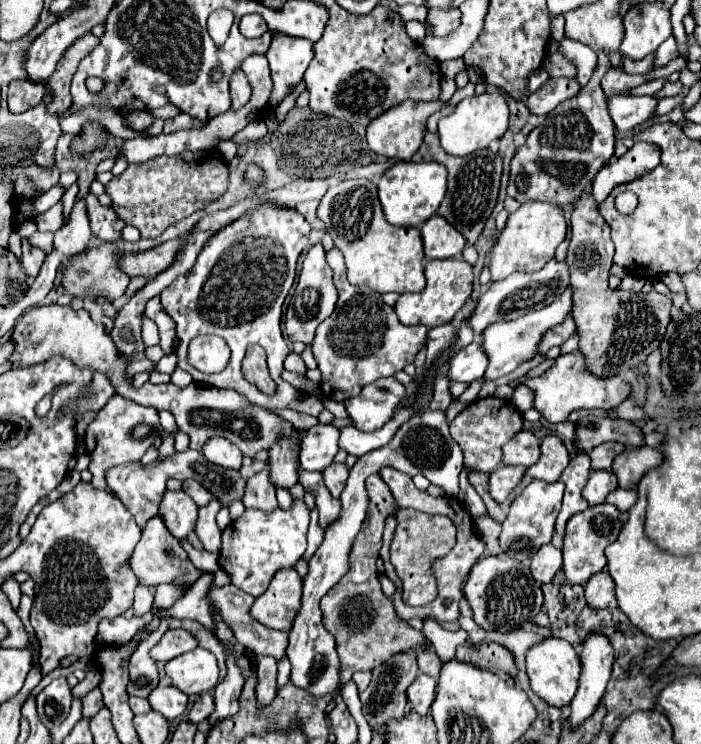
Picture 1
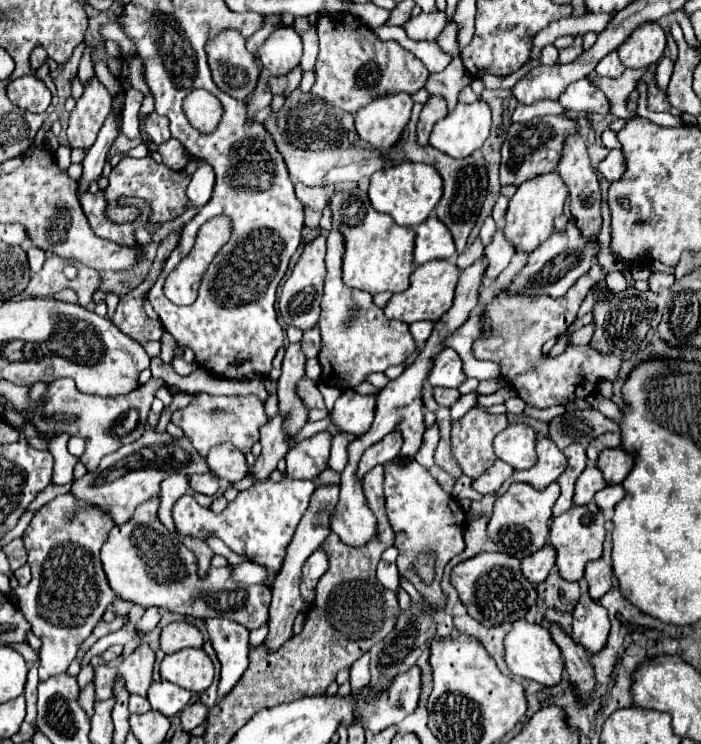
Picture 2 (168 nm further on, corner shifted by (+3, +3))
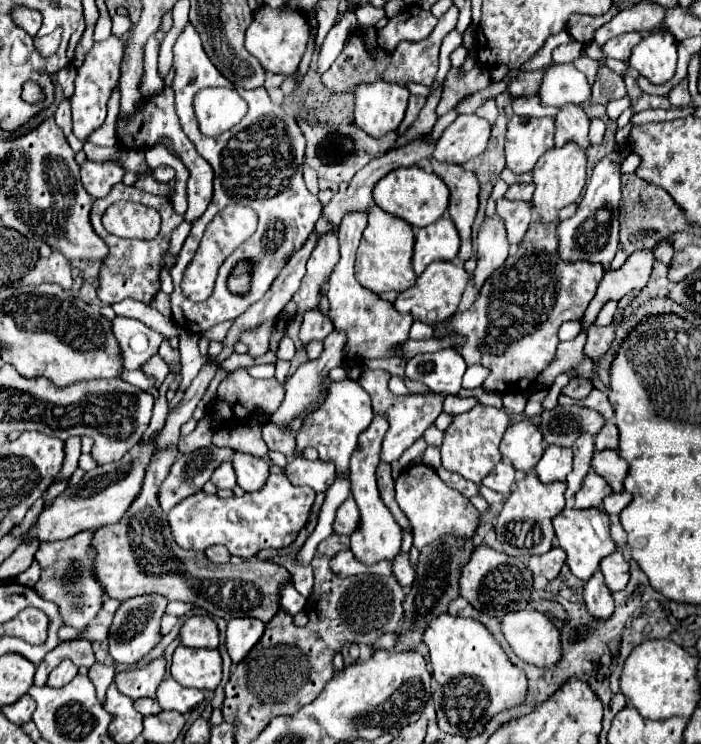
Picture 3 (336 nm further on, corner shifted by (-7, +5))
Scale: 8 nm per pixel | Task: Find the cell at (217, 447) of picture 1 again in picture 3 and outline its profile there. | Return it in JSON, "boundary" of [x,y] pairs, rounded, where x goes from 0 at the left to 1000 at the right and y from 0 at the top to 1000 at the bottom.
{"boundary":[[[337,609],[337,617],[331,622],[337,628],[340,652],[351,663],[371,660],[379,652],[379,644],[385,638],[382,620],[377,620],[371,614],[362,614],[362,612],[354,612],[354,609]]]}

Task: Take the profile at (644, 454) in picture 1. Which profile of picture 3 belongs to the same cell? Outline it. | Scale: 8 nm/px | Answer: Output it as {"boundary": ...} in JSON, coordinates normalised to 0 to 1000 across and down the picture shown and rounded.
{"boundary":[[[876,603],[850,606],[845,614],[845,633],[862,641],[862,647],[873,655],[876,663],[887,660],[887,647],[896,638],[896,622],[884,617]]]}

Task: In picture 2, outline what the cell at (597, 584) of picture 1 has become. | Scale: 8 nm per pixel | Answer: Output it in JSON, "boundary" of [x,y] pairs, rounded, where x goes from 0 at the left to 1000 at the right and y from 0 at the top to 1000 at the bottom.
{"boundary":[[[859,751],[842,754],[836,759],[833,776],[839,781],[839,797],[847,808],[853,808],[873,789],[873,762],[867,757],[862,757]]]}

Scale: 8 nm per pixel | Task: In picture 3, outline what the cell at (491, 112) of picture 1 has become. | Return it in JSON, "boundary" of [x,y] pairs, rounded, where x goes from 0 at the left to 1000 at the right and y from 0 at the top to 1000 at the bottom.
{"boundary":[[[653,155],[622,190],[616,211],[628,219],[662,222],[682,211],[696,192],[699,165],[682,155]]]}

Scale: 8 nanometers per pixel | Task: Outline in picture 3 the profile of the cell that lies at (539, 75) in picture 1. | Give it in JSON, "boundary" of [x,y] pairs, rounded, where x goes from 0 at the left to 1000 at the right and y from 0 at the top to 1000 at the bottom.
{"boundary":[[[514,112],[505,120],[505,165],[531,184],[565,176],[576,160],[585,122],[565,112]]]}

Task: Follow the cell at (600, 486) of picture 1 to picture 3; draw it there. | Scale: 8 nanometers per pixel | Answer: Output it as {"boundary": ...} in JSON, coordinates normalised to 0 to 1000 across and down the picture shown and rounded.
{"boundary":[[[842,633],[827,655],[827,660],[822,663],[822,684],[842,684],[842,681],[856,681],[862,668],[867,668],[873,663],[873,657],[862,649],[862,644],[856,644],[856,638],[850,638],[847,633]]]}

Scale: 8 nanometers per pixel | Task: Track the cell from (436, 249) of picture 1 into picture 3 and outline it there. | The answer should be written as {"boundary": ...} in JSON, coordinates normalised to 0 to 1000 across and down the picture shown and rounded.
{"boundary":[[[639,289],[628,294],[628,300],[616,300],[616,305],[605,305],[605,310],[593,310],[591,345],[588,359],[593,370],[599,370],[616,351],[645,351],[653,343],[656,319]]]}

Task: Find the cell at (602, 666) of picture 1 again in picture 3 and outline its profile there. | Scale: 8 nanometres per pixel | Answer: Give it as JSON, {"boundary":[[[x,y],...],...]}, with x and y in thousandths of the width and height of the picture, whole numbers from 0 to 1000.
{"boundary":[[[850,767],[839,778],[839,784],[833,789],[833,808],[836,808],[839,821],[847,829],[867,829],[867,827],[873,827],[873,821],[876,821],[876,805],[873,805],[873,797],[864,789],[862,773],[856,767]]]}

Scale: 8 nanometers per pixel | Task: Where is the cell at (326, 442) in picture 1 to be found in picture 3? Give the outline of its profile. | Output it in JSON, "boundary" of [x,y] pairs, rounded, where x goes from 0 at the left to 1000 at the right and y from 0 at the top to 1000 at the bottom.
{"boundary":[[[434,614],[417,617],[408,625],[405,636],[417,652],[437,652],[437,655],[445,655],[451,663],[465,660],[479,644],[479,633],[474,622],[456,622],[456,617],[439,620]]]}

